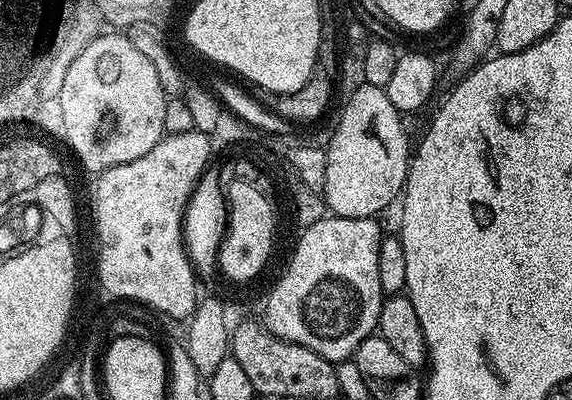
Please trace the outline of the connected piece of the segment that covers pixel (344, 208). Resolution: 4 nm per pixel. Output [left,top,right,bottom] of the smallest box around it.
[323,83,412,219]

